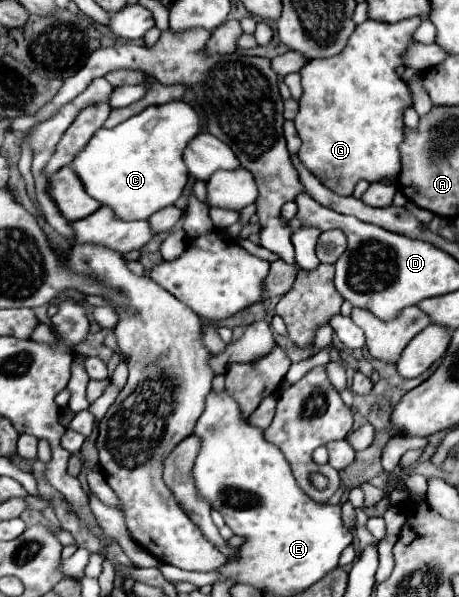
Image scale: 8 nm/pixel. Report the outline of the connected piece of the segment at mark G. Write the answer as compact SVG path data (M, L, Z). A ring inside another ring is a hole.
M419 16L395 24L365 20L355 28L355 32L347 42L347 48L339 52L339 56L309 60L299 70L303 96L299 100L299 114L295 116L295 128L299 132L303 146L299 148L297 156L301 164L311 174L315 174L315 178L323 186L331 188L339 196L351 196L359 180L367 180L367 182L389 180L395 186L399 182L399 168L401 168L399 144L403 142L403 132L405 132L403 114L407 108L413 108L413 94L409 86L395 74L395 68L403 66L401 56L407 44L413 42L411 34L419 24L421 24Z

